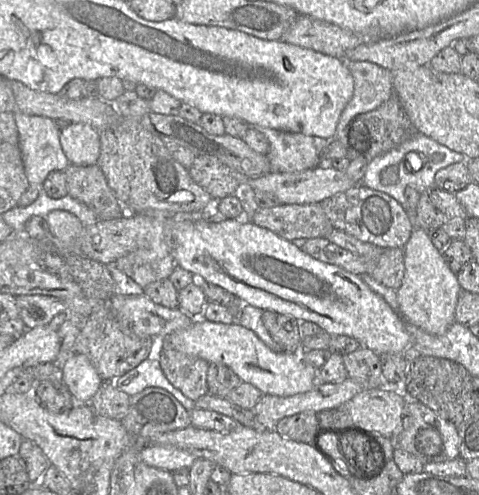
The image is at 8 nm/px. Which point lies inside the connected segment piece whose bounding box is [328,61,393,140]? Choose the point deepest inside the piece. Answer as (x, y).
(373, 84)

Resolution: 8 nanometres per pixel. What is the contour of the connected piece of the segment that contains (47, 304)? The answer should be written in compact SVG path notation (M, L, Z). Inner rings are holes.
M19 295L15 298L19 317L27 329L48 325L55 315L69 312L67 304L55 296Z

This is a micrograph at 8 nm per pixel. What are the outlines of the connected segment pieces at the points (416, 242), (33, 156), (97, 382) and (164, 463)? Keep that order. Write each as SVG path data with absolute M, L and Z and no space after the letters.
M415 228L404 249L405 273L397 290L399 312L405 322L424 332L440 336L455 322L455 308L462 291L457 275L444 261L441 251L431 242L427 231Z
M19 111L14 112L14 119L18 129L24 171L29 184L42 185L51 171L65 171L69 167L70 162L60 144L61 130L55 120L43 116L26 115Z
M74 352L60 368L66 389L79 404L89 403L104 382L92 362L83 354Z
M149 445L140 452L140 458L147 465L173 472L189 469L197 459L189 452L170 445Z

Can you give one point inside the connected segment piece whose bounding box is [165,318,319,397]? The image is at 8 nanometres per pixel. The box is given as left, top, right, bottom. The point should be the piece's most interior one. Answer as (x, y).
(280, 374)

